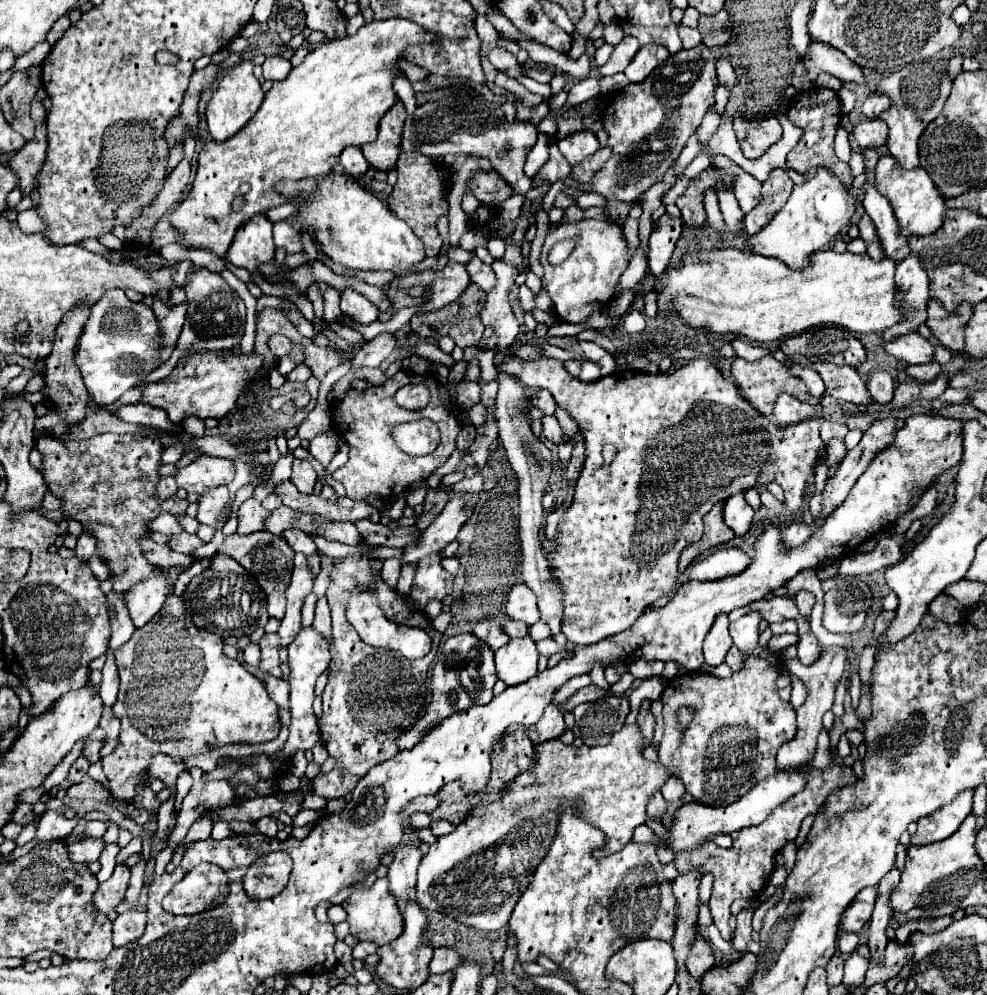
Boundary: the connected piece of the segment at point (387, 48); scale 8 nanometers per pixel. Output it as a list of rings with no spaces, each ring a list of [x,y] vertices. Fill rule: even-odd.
[[[392,17],[384,21],[372,21],[342,41],[328,41],[310,51],[302,65],[294,67],[284,81],[272,85],[258,113],[246,127],[242,127],[240,133],[226,139],[224,143],[210,141],[204,145],[198,157],[198,171],[192,191],[170,215],[170,223],[178,229],[182,241],[190,243],[190,247],[204,247],[222,257],[228,251],[236,229],[244,221],[248,221],[252,215],[266,213],[270,207],[286,203],[286,199],[272,189],[274,183],[288,177],[304,179],[324,175],[340,163],[340,153],[344,147],[362,147],[374,141],[378,135],[378,121],[398,99],[394,91],[394,79],[404,75],[398,67],[398,61],[404,57],[406,47],[434,41],[440,41],[436,33],[424,31],[420,25],[408,19]],[[244,183],[248,185],[246,193],[242,193]]]

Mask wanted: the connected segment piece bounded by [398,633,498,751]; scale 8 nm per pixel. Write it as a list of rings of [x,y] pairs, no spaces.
[[[462,633],[456,637],[446,639],[446,643],[440,645],[440,653],[436,657],[436,665],[430,677],[430,689],[432,689],[432,701],[426,707],[424,717],[400,737],[398,749],[412,749],[426,737],[426,733],[434,727],[434,723],[442,723],[446,717],[466,711],[474,705],[490,703],[492,701],[492,687],[496,683],[496,671],[494,671],[494,651],[484,645],[482,639],[474,637],[472,633]]]

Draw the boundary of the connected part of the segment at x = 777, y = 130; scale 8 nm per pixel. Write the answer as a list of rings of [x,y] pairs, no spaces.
[[[748,117],[734,119],[734,131],[742,147],[742,153],[748,159],[758,159],[766,153],[770,145],[774,145],[782,137],[782,127],[776,117],[768,117],[764,121]]]

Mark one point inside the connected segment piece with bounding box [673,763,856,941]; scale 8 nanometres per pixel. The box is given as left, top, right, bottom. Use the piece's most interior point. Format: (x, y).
(742, 872)

